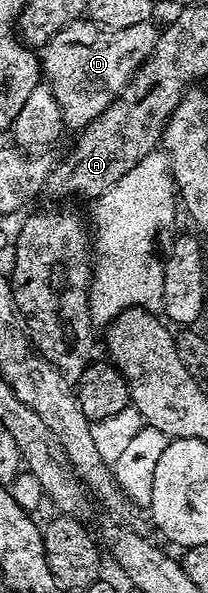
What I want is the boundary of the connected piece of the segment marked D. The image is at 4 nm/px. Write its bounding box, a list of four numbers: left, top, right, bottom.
[41,20,157,131]

